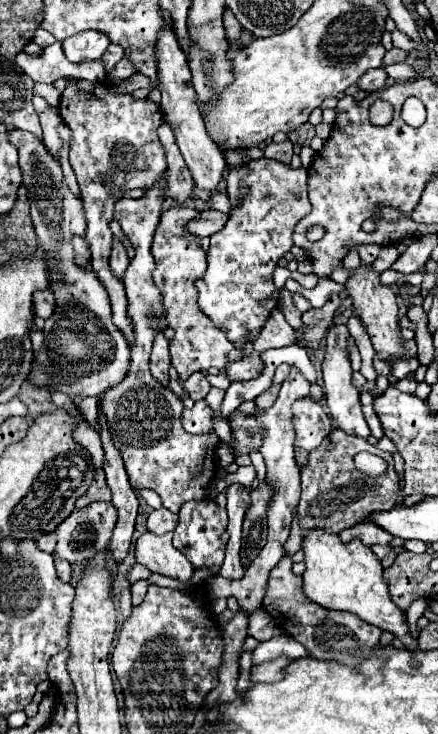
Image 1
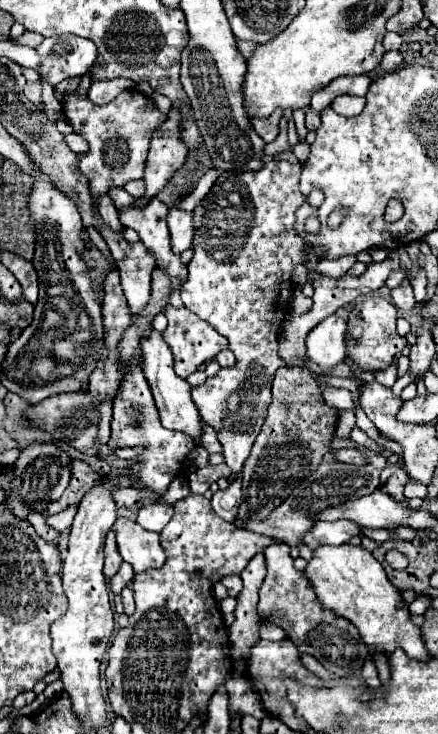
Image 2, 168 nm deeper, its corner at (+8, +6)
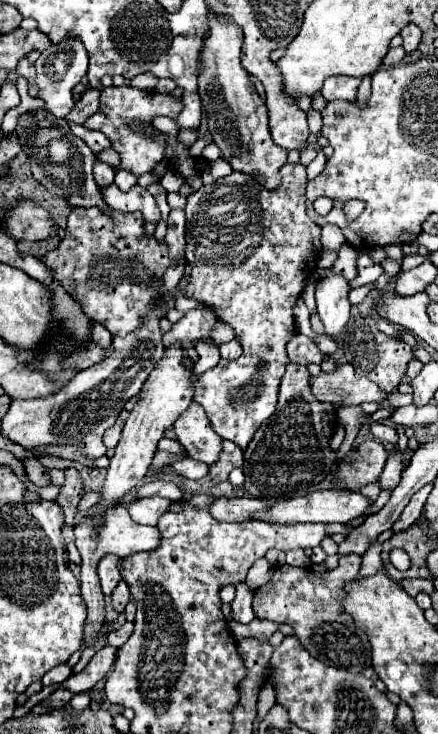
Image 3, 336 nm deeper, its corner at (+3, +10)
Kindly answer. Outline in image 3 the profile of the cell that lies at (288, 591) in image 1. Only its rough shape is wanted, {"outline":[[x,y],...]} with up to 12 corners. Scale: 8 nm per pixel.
{"outline":[[361,556],[317,578],[283,564],[255,592],[257,618],[293,626],[327,666],[371,666],[343,608]]}

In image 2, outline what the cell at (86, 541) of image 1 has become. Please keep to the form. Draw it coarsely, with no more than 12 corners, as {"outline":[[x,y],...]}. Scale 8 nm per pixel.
{"outline":[[114,486],[112,496],[118,508],[140,500],[136,488]]}

